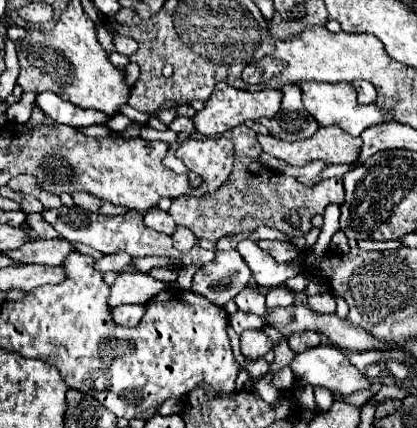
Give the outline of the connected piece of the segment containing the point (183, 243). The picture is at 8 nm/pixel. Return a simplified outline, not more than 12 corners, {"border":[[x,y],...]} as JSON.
{"border":[[177,227],[173,243],[179,251],[191,249],[197,237],[191,229]]}

